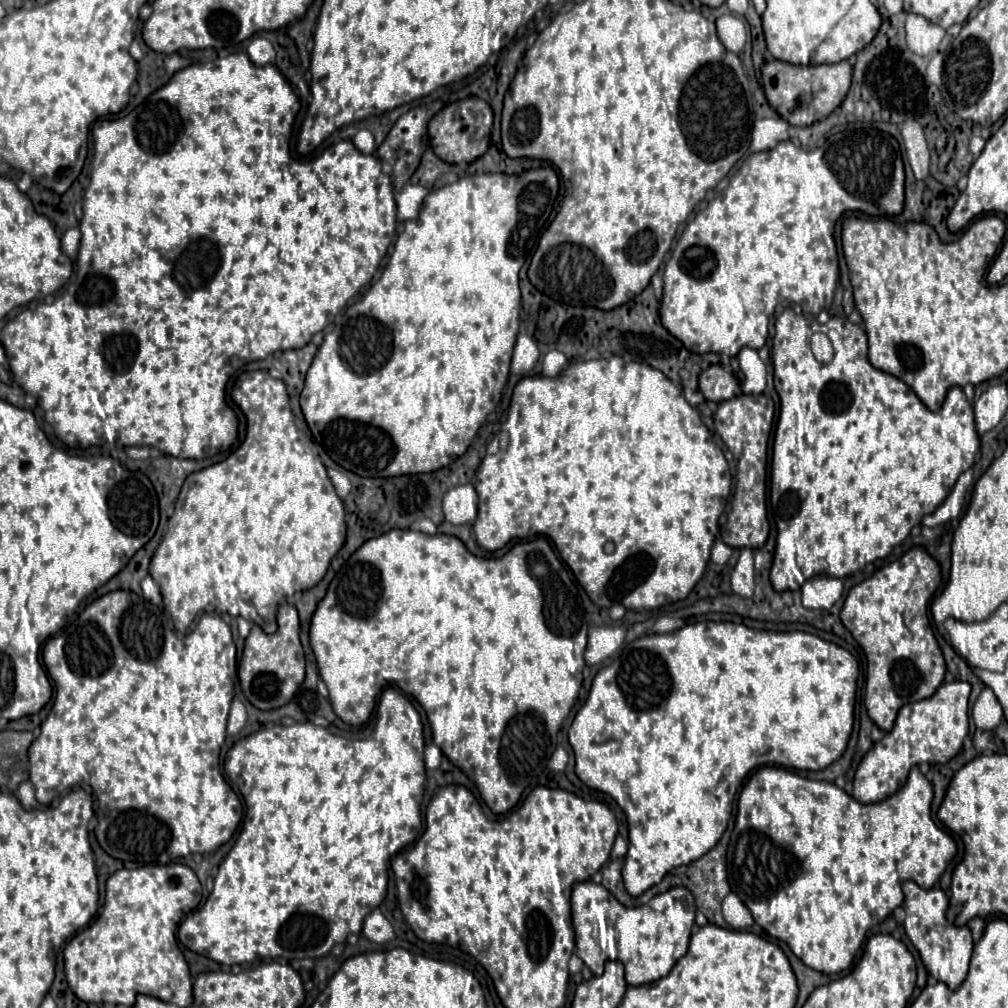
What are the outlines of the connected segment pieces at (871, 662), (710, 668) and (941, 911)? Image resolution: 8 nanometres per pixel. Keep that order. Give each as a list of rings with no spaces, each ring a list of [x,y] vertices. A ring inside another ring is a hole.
[[[911,548],[899,560],[853,586],[845,598],[841,622],[867,656],[865,708],[883,732],[891,732],[901,706],[931,698],[943,684],[947,668],[927,616],[929,598],[939,582],[939,564],[923,548]]]
[[[699,622],[687,624],[685,628],[671,634],[653,634],[641,636],[627,644],[621,654],[601,668],[591,684],[591,692],[583,708],[577,712],[571,728],[569,728],[569,744],[575,752],[575,772],[583,784],[593,790],[601,790],[609,794],[623,808],[629,824],[629,852],[625,856],[623,866],[623,882],[631,896],[641,896],[651,886],[659,884],[663,876],[683,864],[691,864],[699,860],[705,852],[709,852],[719,838],[723,836],[727,822],[731,818],[733,800],[737,796],[739,786],[749,776],[751,770],[759,766],[783,766],[793,770],[823,770],[835,760],[843,756],[847,748],[847,740],[853,730],[853,706],[855,706],[855,690],[857,690],[859,664],[857,660],[843,648],[825,642],[819,636],[807,632],[763,632],[745,628],[731,622]]]
[[[905,882],[903,884],[903,894],[905,894],[903,908],[907,912],[907,918],[905,918],[903,926],[905,926],[907,938],[917,948],[927,972],[935,980],[945,982],[949,986],[949,990],[957,990],[967,976],[969,958],[971,958],[971,952],[973,952],[973,940],[971,940],[969,928],[967,926],[959,928],[959,926],[953,926],[945,920],[949,900],[947,900],[943,890],[939,890],[939,888],[923,890],[913,882]]]

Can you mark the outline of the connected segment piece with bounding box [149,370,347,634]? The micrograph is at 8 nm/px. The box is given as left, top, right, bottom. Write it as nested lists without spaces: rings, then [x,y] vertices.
[[[257,370],[257,372],[245,372],[239,376],[239,380],[235,382],[235,388],[233,388],[233,400],[235,404],[239,404],[239,408],[243,410],[245,418],[247,418],[247,436],[243,440],[243,444],[237,448],[233,453],[229,454],[229,458],[225,458],[223,462],[219,464],[213,464],[209,468],[203,468],[199,472],[193,472],[187,476],[183,488],[181,488],[181,494],[175,502],[175,512],[173,516],[169,518],[169,526],[167,526],[167,534],[165,538],[161,540],[153,560],[151,560],[151,568],[149,568],[149,574],[151,578],[159,584],[161,588],[161,594],[163,594],[163,604],[167,608],[167,612],[171,614],[173,618],[173,624],[179,632],[187,632],[189,626],[193,624],[195,616],[199,612],[203,612],[207,606],[213,606],[217,612],[229,612],[231,616],[243,616],[245,620],[257,624],[263,632],[267,634],[273,634],[277,630],[277,620],[275,620],[275,614],[277,614],[277,608],[279,608],[279,602],[283,598],[289,598],[293,596],[295,592],[305,592],[313,586],[317,586],[321,582],[321,578],[325,576],[333,556],[341,550],[341,546],[345,544],[345,536],[347,536],[347,526],[345,526],[345,508],[343,508],[343,500],[337,496],[329,476],[327,476],[327,467],[323,466],[321,462],[322,457],[320,453],[326,453],[324,448],[312,438],[310,430],[301,416],[295,416],[295,414],[289,408],[289,396],[287,396],[287,390],[285,390],[285,384],[283,380],[277,380],[277,378],[271,378],[267,372],[263,370]]]

